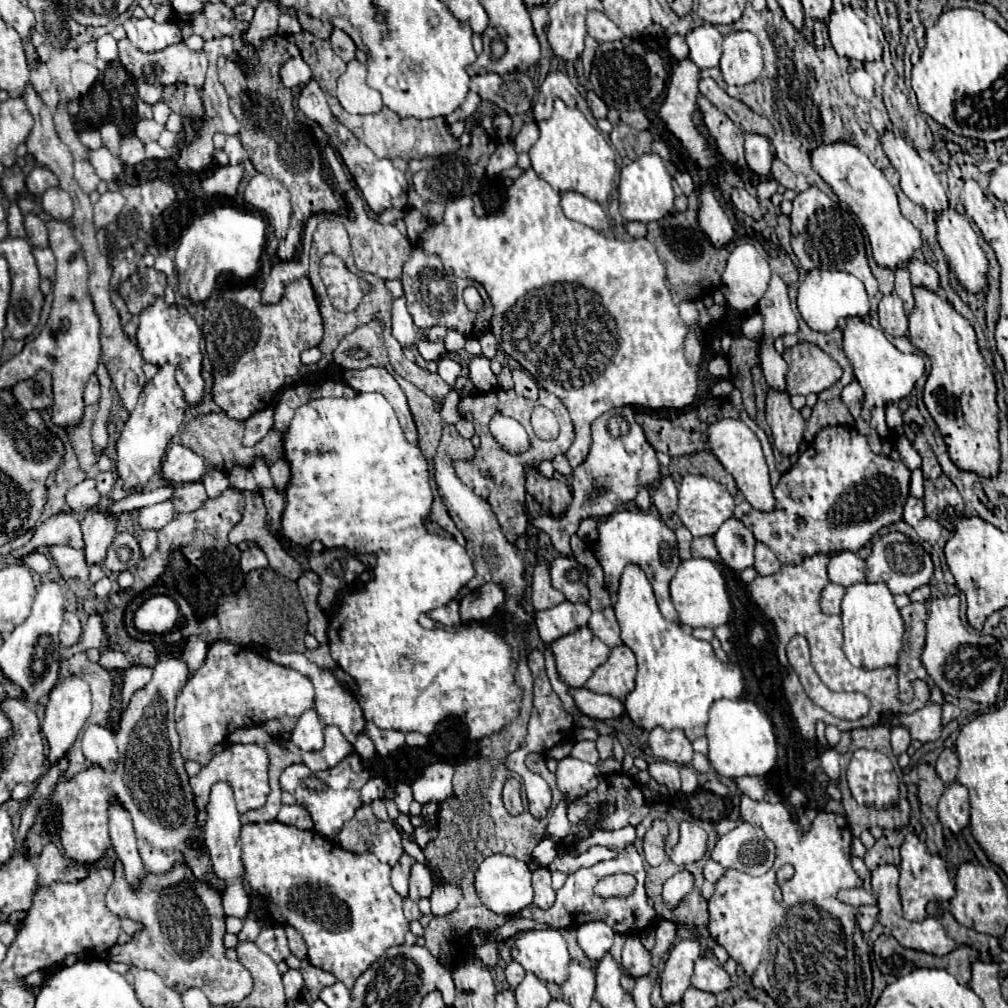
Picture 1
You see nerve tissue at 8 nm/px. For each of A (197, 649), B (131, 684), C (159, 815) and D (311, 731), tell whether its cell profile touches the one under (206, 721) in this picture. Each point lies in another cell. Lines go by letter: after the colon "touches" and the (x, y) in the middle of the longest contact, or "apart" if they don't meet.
A: touches (203, 663)
B: apart
C: touches (175, 721)
D: touches (298, 719)

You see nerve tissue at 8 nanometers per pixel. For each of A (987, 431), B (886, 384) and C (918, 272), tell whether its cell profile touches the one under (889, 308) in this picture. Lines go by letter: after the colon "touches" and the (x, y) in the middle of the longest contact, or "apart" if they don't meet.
A: touches (907, 324)
B: touches (885, 333)
C: apart

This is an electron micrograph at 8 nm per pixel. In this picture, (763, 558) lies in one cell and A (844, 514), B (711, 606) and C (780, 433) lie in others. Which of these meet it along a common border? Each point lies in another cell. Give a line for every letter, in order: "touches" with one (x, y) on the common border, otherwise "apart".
A: touches (771, 550)
B: apart
C: apart

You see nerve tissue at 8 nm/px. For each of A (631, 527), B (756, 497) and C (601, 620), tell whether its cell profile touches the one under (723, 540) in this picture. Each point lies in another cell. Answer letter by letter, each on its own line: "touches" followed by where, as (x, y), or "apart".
A: apart
B: apart
C: apart

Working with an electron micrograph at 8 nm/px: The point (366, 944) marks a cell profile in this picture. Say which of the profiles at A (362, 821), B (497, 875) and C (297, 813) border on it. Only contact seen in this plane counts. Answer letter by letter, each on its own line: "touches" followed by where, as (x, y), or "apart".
A: touches (361, 853)
B: apart
C: touches (294, 826)

